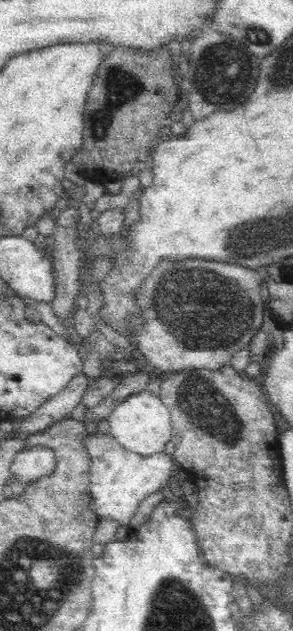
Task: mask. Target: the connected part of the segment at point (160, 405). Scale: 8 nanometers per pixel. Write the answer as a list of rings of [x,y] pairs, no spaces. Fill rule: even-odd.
[[[143,388],[131,392],[112,408],[108,418],[110,433],[125,448],[139,454],[153,454],[170,445],[171,431],[173,428],[172,414],[165,401],[157,394]]]

